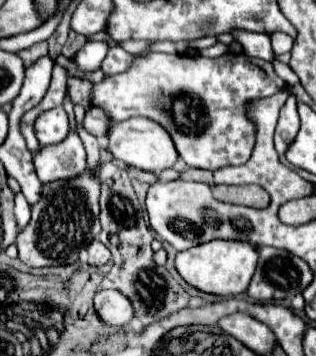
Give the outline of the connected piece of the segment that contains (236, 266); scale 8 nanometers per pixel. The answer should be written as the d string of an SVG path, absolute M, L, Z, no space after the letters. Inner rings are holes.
M215 239L211 243L203 243L199 247L177 253L175 269L191 287L203 293L219 295L219 297L233 297L247 289L251 275L255 271L257 257L259 257L259 249L251 247L251 243L231 243L231 241Z

